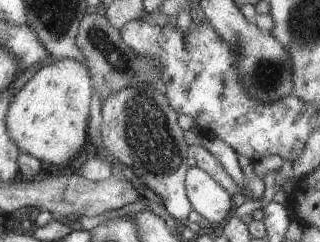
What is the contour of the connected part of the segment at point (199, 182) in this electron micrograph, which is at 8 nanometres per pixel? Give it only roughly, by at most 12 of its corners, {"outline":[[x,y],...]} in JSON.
{"outline":[[187,168],[192,210],[214,226],[232,214],[229,194],[203,170]]}

